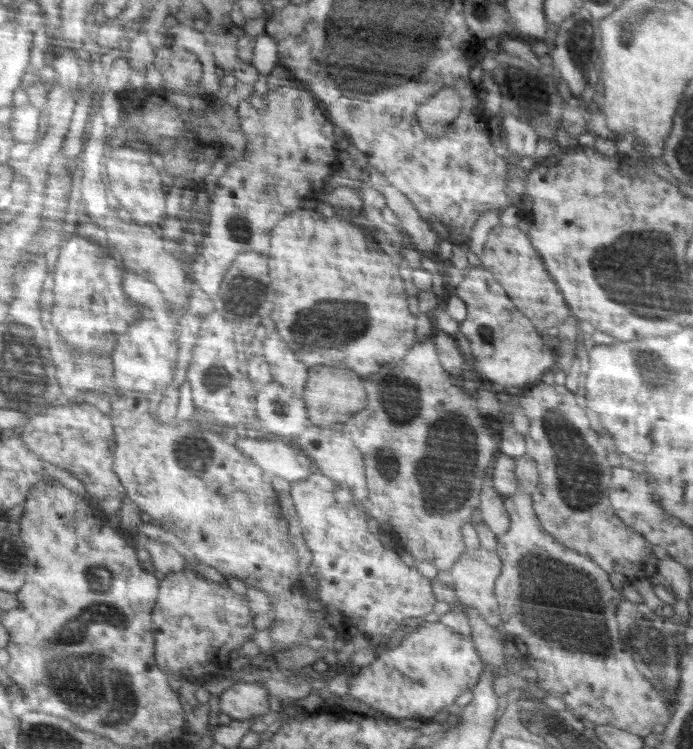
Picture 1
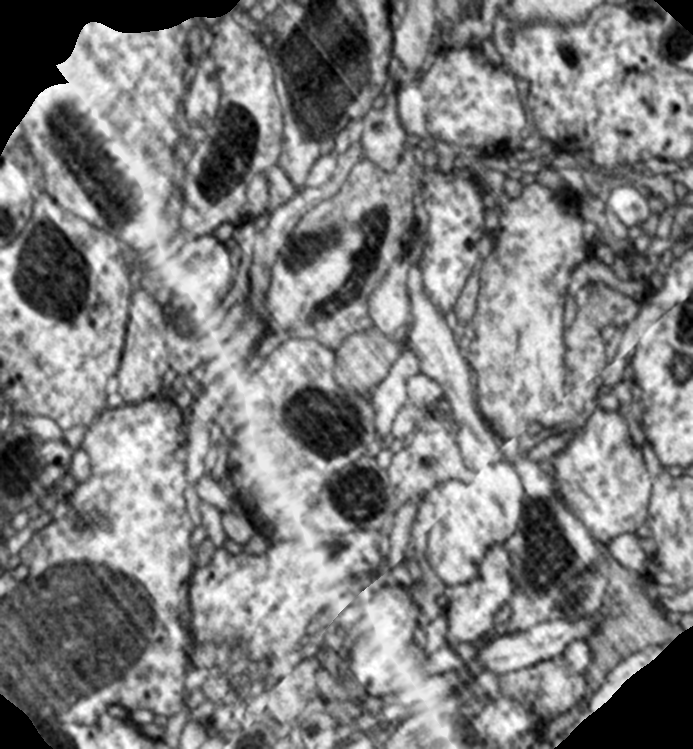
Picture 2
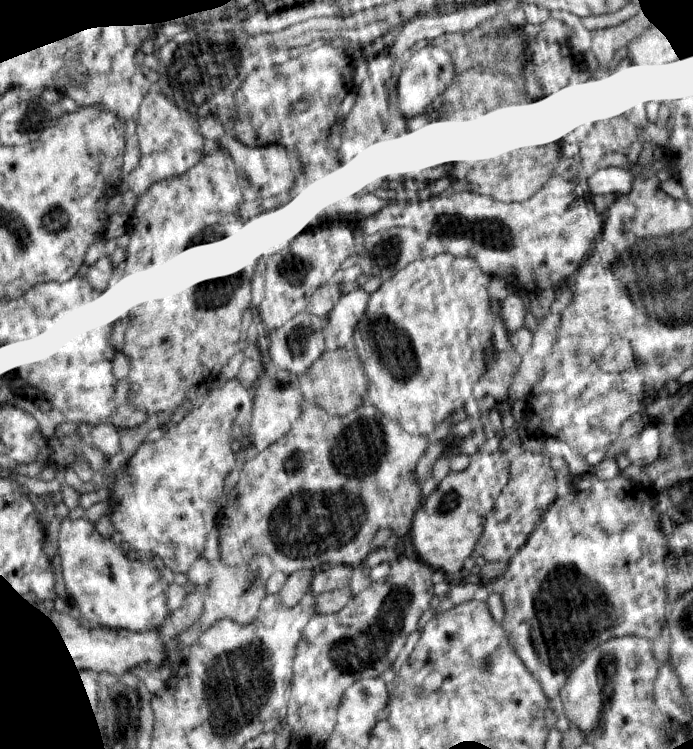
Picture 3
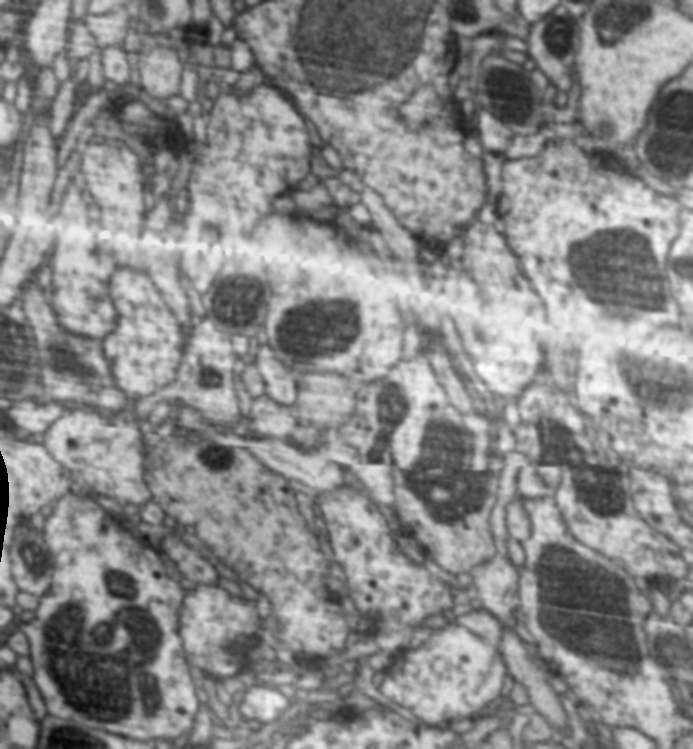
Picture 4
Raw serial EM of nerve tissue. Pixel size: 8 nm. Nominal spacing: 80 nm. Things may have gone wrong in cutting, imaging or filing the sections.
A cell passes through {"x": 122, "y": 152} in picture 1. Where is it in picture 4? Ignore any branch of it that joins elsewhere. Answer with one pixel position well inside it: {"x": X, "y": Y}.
{"x": 113, "y": 176}

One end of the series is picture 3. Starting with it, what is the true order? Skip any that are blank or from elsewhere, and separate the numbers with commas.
3, 1, 4, 2

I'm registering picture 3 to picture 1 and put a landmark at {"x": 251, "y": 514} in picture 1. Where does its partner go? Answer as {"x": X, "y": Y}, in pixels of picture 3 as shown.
{"x": 185, "y": 362}

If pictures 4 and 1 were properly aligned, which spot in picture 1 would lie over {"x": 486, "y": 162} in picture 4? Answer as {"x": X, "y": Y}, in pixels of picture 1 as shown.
{"x": 509, "y": 165}

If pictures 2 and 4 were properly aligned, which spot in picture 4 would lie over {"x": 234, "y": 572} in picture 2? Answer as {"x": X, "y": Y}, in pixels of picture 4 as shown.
{"x": 281, "y": 168}

